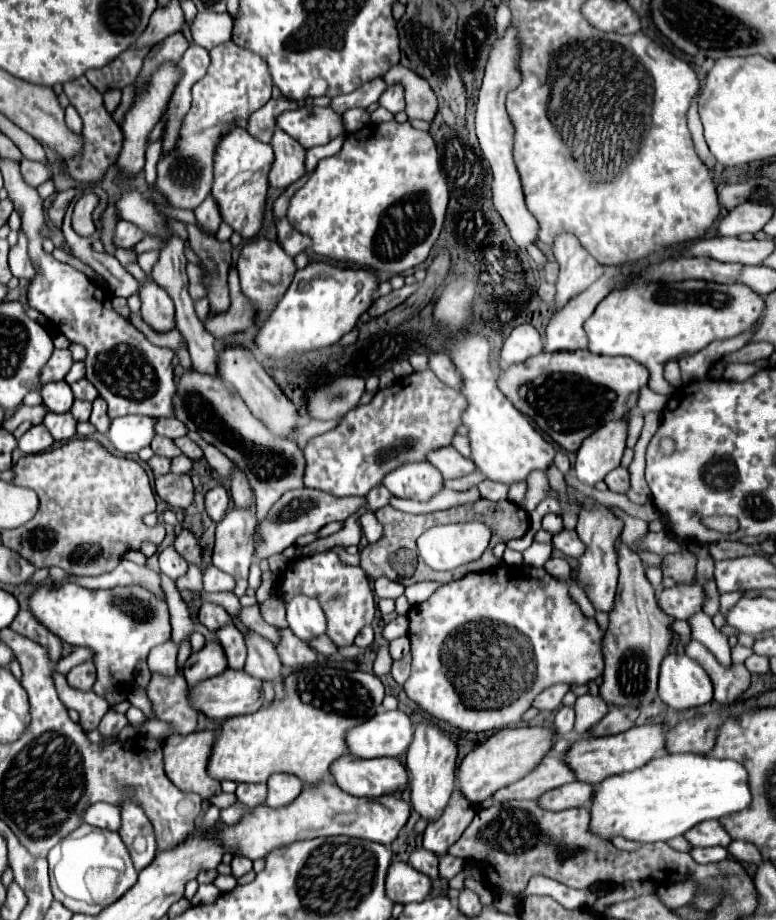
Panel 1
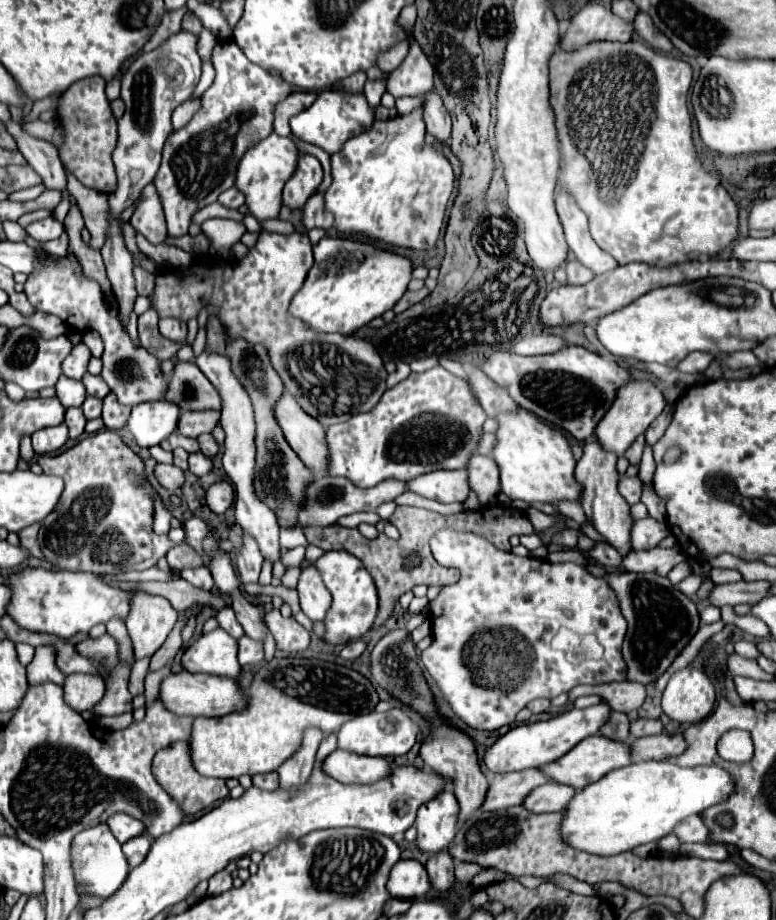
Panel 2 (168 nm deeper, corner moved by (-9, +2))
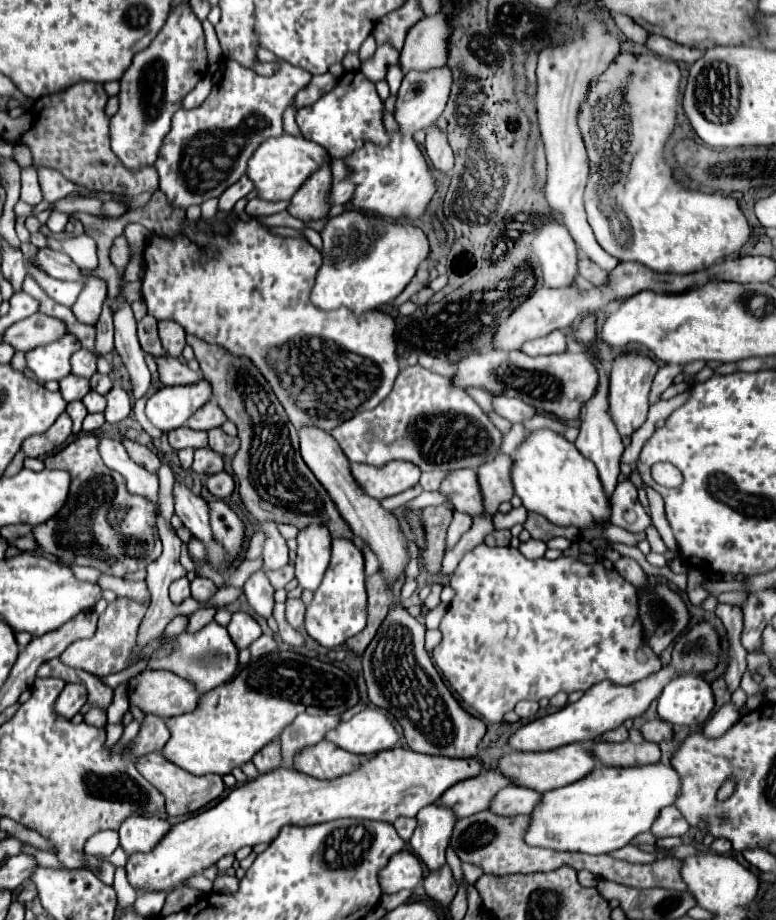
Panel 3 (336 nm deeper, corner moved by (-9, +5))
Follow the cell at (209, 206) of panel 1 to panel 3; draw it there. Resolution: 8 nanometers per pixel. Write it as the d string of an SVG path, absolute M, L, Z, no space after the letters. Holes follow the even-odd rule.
M243 175L235 185L231 185L231 187L219 197L219 209L225 211L225 213L233 211L233 205L235 205L239 199L243 199L249 191L253 191L253 183L249 181L247 175Z

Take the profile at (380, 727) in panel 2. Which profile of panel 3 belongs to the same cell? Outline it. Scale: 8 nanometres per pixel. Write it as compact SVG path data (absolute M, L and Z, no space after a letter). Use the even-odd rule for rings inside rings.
M365 709L337 729L327 733L327 741L355 755L375 755L379 751L393 749L399 741L399 733L385 713L379 709Z

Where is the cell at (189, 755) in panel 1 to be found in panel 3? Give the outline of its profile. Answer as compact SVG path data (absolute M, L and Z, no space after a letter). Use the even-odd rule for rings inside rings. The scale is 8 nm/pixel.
M161 751L143 755L137 761L137 769L139 769L139 773L147 781L151 781L165 795L165 799L167 799L167 813L171 817L181 817L181 815L195 813L199 809L203 809L205 805L209 805L211 801L215 801L217 797L221 797L221 793L225 791L223 779L219 775L203 775L203 777L197 777L197 775L193 775L193 773L177 767L175 763L171 763Z

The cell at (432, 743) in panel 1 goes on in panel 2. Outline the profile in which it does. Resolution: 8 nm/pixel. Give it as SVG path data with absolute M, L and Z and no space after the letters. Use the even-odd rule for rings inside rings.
M445 790L431 802L423 804L417 812L415 828L417 828L417 848L421 852L441 852L445 850L457 832L459 804L453 792Z

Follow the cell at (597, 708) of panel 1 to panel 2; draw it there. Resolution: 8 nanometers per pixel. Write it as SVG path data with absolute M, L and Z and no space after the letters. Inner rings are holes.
M611 712L611 718L601 728L601 734L611 738L611 740L625 742L629 738L629 718L625 714L621 714L621 712Z

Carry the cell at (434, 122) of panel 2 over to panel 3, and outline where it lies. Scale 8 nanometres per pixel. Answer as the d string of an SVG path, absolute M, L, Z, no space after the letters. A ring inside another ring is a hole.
M437 123L427 127L427 139L425 139L425 151L431 159L433 167L439 171L449 173L453 169L453 151L449 147L449 141L445 133L439 129Z

